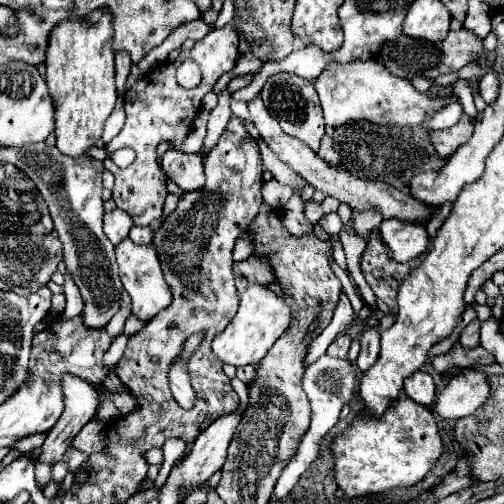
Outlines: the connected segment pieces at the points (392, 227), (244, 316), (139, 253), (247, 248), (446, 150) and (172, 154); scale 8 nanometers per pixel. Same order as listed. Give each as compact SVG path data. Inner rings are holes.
M384 220L380 224L384 244L392 250L392 258L408 262L420 256L428 246L428 232L420 224L404 224L404 220Z
M260 284L248 286L240 296L240 308L236 316L230 320L224 332L216 334L212 340L212 352L216 354L216 358L232 366L260 364L260 360L266 356L266 352L274 346L274 342L280 338L280 334L290 324L290 308L280 298L282 296L270 292L268 286L266 288Z
M126 238L116 246L116 260L120 266L120 280L124 284L124 290L130 294L132 314L136 318L140 318L142 322L148 322L172 302L172 292L162 276L160 262L152 246L138 246L130 238Z
M240 236L240 240L236 240L234 246L234 262L246 260L252 254L252 244L248 242L248 236Z
M462 114L460 122L448 130L434 130L430 132L430 142L436 148L440 160L446 160L460 144L464 144L472 136L472 120Z
M168 150L162 158L162 170L172 178L184 192L198 190L204 184L202 154L184 154L180 150Z

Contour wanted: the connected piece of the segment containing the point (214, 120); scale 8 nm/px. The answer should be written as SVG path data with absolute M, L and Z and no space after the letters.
M222 90L218 94L218 106L210 112L210 120L208 120L208 134L204 138L204 144L202 144L202 150L204 152L210 152L214 146L216 146L216 140L220 138L220 134L224 132L230 116L232 116L232 110L230 110L230 100L232 100L232 94L228 90Z

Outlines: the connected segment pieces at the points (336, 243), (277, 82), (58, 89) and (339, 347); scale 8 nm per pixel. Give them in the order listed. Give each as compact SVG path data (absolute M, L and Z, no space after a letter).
M330 236L330 242L332 244L332 257L334 261L346 272L348 272L348 267L346 263L346 257L343 250L343 246L339 239L339 236Z
M274 74L266 80L264 88L262 88L262 100L266 104L266 108L274 108L276 120L282 126L282 130L298 140L302 140L304 144L308 144L314 152L318 152L322 136L324 136L324 120L322 120L322 112L320 112L320 102L318 102L318 94L312 86L310 80L304 80L296 74Z
M112 14L100 18L96 26L80 22L60 22L46 52L46 84L54 102L56 148L66 156L84 156L100 138L104 124L116 104Z
M340 334L330 346L328 346L328 356L336 356L336 358L348 358L348 348L350 348L352 338Z

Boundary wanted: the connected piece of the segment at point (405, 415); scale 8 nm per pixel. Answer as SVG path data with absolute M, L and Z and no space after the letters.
M404 392L380 418L356 416L346 434L334 442L332 450L336 456L334 478L348 500L386 496L394 488L410 488L436 466L444 452L436 418L426 406L416 404Z

